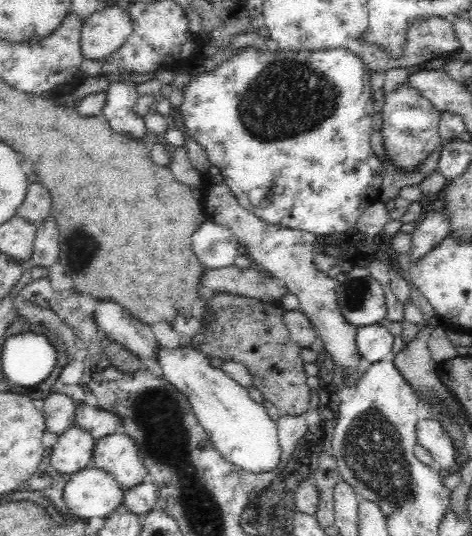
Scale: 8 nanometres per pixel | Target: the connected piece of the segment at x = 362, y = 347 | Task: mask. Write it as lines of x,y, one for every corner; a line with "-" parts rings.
381,322
372,325
356,327
355,346
360,356
357,374
360,376
365,369
385,355
391,354
394,335

